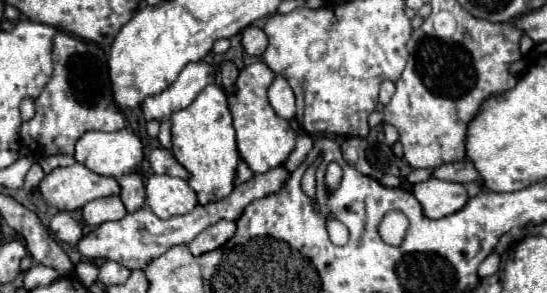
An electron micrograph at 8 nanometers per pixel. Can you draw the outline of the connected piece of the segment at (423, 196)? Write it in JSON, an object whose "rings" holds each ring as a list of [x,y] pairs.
{"rings":[[[429,178],[427,182],[413,186],[415,198],[421,202],[427,218],[443,218],[461,210],[469,196],[463,184]]]}

